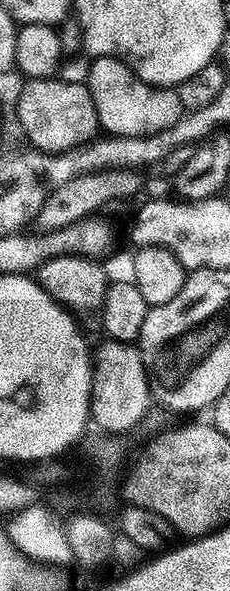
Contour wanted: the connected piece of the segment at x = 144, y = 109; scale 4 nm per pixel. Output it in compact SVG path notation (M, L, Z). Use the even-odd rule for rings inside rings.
M96 56L90 61L90 73L85 82L96 106L98 126L111 136L151 136L160 130L168 130L183 116L184 109L174 88L158 88L144 82L114 56Z

